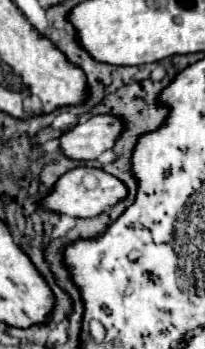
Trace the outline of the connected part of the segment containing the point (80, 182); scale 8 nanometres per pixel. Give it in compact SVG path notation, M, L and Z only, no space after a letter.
M74 168L56 180L48 196L38 200L38 206L42 210L50 210L54 214L66 214L72 218L92 218L92 216L98 216L104 208L120 202L126 194L128 194L126 186L114 176L96 168Z

